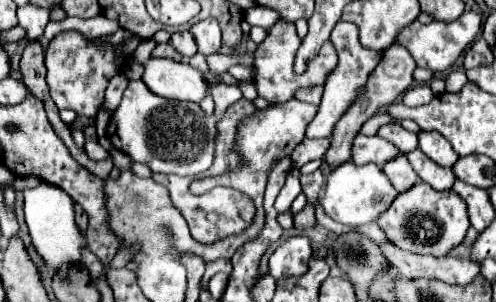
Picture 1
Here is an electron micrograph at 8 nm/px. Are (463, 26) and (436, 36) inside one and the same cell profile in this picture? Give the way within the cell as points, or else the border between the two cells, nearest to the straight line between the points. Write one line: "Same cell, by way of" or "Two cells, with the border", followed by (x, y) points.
Same cell, by way of (449, 31)

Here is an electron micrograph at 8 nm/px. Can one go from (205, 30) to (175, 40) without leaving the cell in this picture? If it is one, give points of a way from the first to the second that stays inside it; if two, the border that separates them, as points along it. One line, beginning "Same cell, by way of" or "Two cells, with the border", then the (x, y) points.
Two cells, with the border (189, 30), (190, 33), (194, 36), (194, 41), (197, 45), (197, 52)

